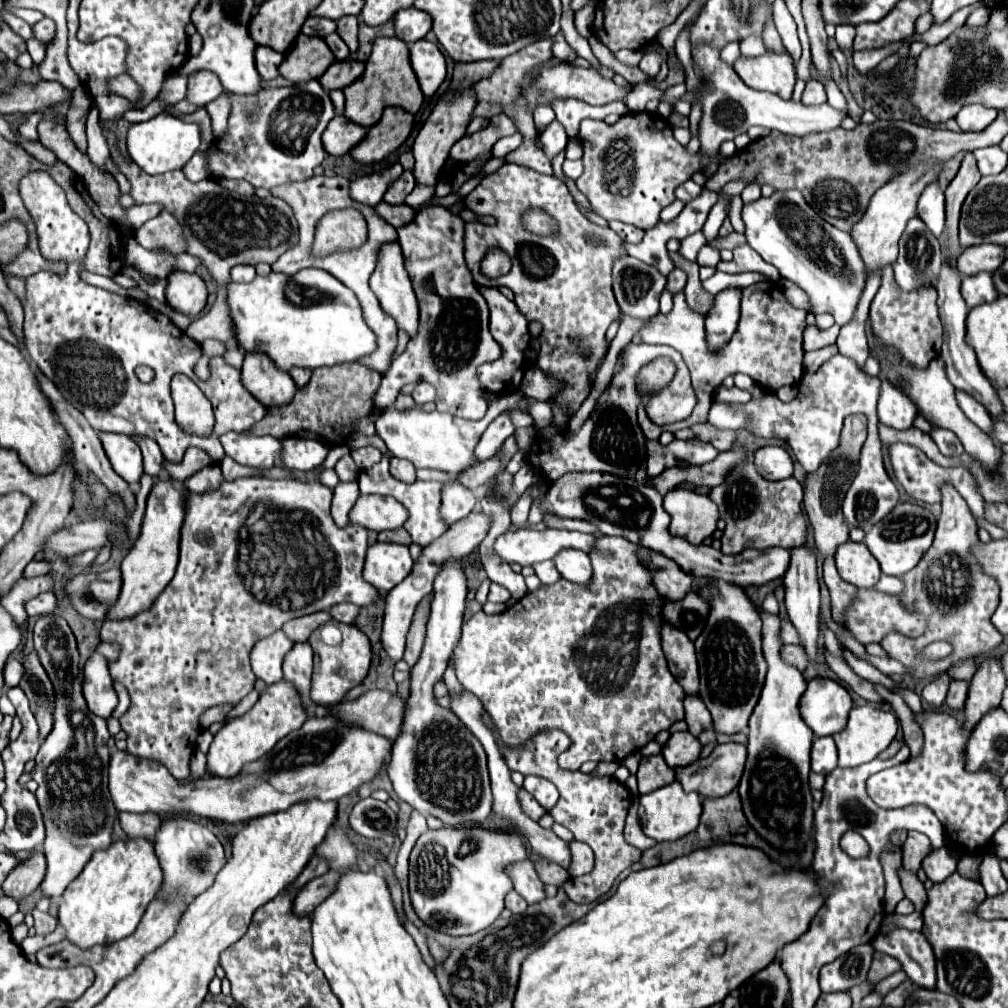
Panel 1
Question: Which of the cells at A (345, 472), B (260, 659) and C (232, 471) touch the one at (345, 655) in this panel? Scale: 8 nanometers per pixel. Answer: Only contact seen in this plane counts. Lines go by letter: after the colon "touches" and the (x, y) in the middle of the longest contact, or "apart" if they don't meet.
A: apart
B: apart
C: apart

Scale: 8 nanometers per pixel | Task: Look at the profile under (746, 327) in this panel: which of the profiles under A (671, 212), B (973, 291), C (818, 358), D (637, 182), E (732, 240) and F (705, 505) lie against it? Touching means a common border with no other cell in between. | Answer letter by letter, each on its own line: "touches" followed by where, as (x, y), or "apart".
A: apart
B: apart
C: touches (802, 363)
D: apart
E: apart
F: apart

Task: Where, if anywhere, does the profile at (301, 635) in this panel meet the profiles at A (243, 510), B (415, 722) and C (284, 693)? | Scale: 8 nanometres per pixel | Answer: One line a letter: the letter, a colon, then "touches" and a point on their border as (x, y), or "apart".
A: touches (302, 616)
B: apart
C: apart

